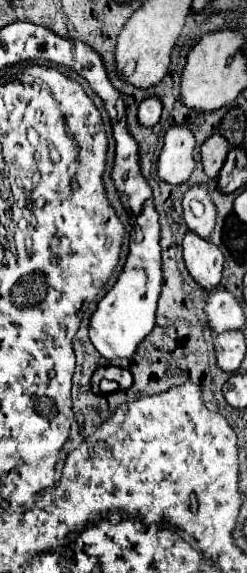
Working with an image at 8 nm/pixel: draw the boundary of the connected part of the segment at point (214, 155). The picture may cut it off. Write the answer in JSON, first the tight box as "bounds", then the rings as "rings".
{"bounds":[202,134,230,178],"rings":[[[212,134],[204,144],[202,144],[202,162],[204,162],[204,172],[210,176],[210,178],[216,178],[224,160],[226,160],[226,154],[230,150],[230,144],[224,136],[220,134]]]}

